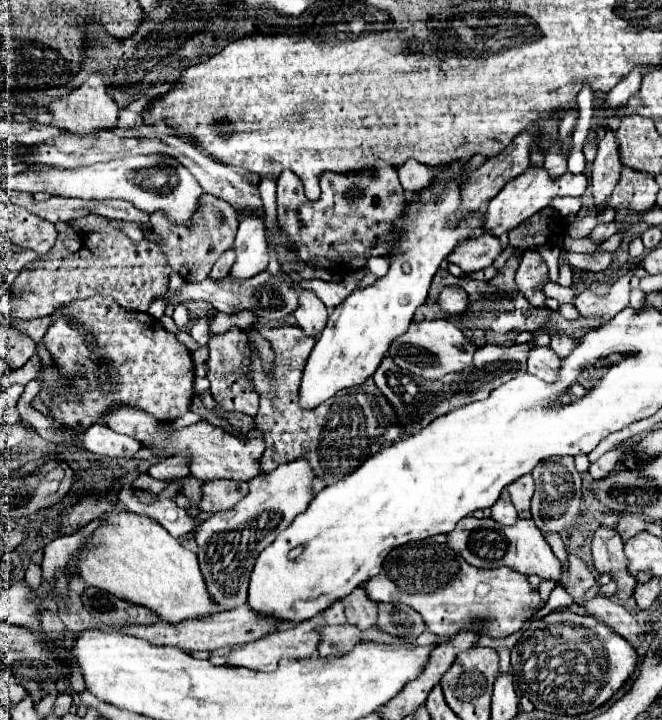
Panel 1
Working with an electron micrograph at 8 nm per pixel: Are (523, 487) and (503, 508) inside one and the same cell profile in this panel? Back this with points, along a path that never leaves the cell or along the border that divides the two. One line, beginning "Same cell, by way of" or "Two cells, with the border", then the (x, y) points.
Two cells, with the border (506, 490), (507, 493), (509, 493), (510, 495), (514, 508), (518, 512), (520, 512)

